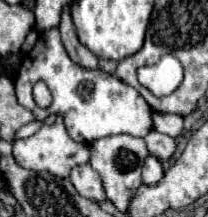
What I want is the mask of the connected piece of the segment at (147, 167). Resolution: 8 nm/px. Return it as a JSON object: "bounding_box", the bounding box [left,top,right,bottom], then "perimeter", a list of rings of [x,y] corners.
{"bounding_box":[143,154,163,184],"perimeter":[[[149,154],[145,158],[145,164],[143,164],[143,182],[145,184],[155,184],[155,182],[161,180],[161,176],[163,176],[163,166],[161,166],[159,158]]]}

